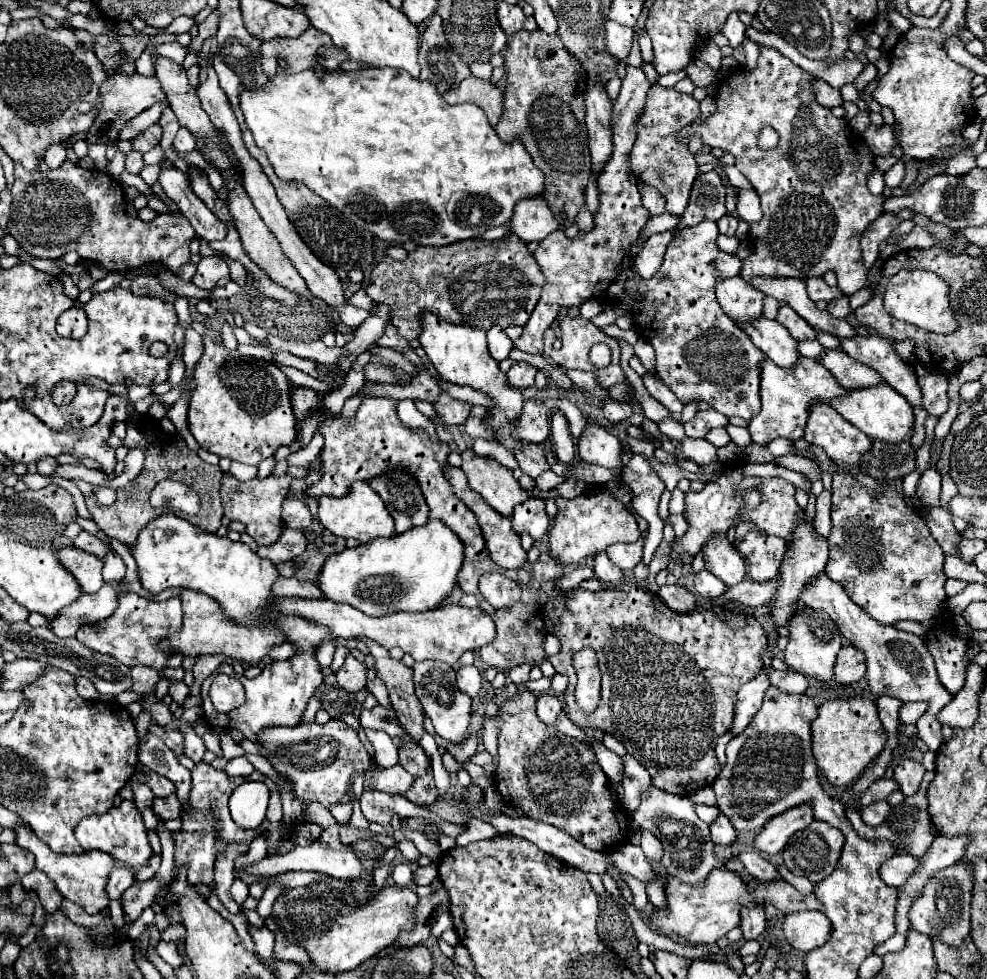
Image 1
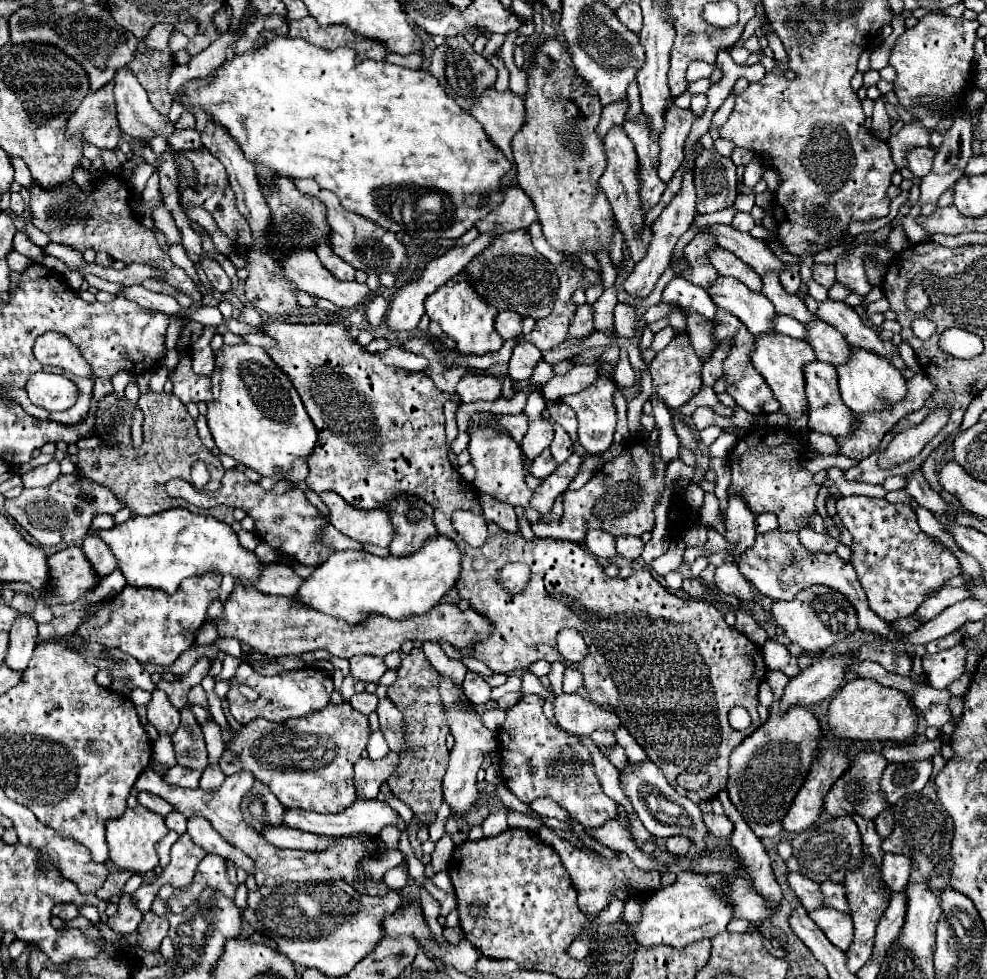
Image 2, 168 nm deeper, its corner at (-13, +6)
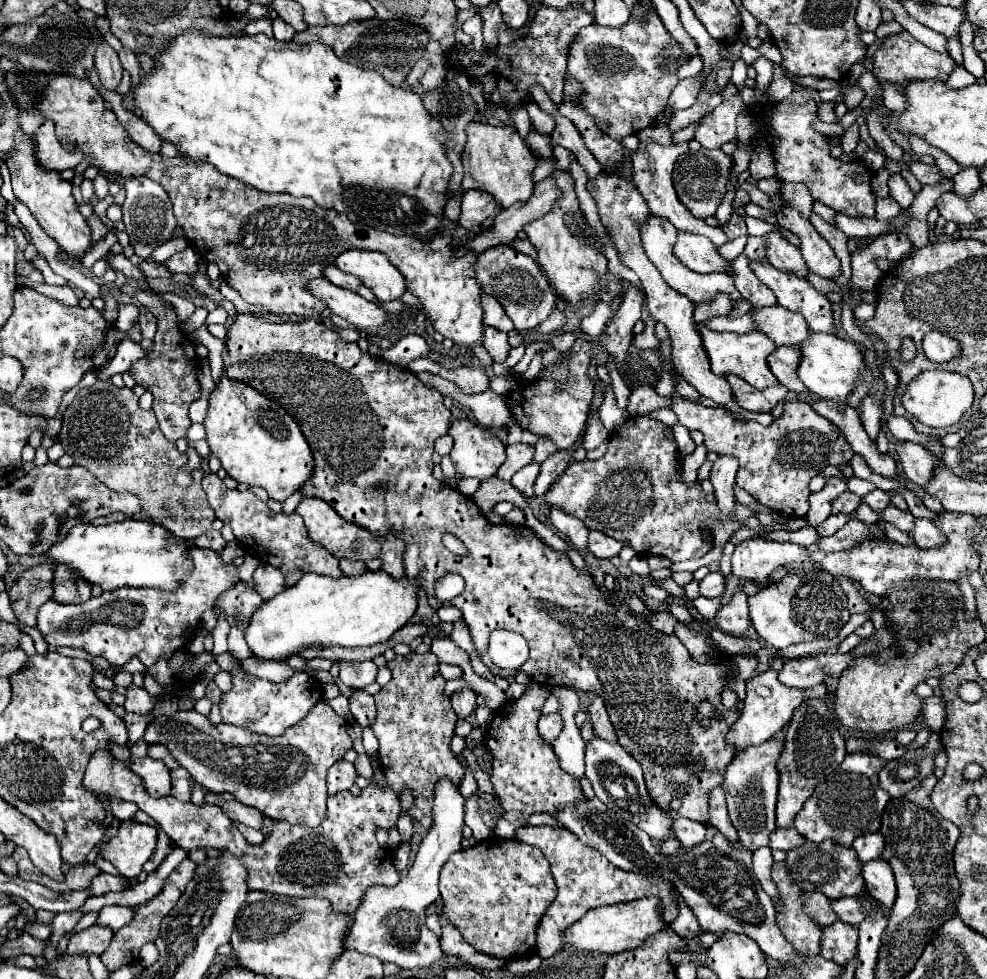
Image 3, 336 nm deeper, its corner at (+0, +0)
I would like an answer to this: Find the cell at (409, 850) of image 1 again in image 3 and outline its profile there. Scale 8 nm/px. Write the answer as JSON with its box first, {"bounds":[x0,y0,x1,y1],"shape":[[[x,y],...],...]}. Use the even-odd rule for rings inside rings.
{"bounds":[397,817,413,841],"shape":[[[399,817],[399,823],[397,823],[397,831],[401,833],[401,837],[405,839],[405,841],[409,841],[411,837],[413,837],[413,823],[411,823],[411,819],[409,817]]]}

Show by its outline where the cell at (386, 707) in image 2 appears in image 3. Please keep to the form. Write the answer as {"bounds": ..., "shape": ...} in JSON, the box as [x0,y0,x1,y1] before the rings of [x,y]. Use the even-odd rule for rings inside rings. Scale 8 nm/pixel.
{"bounds":[349,689,377,729],"shape":[[[357,689],[349,703],[351,703],[351,713],[353,713],[355,721],[357,721],[363,729],[369,729],[371,723],[375,721],[375,717],[377,717],[377,707],[375,707],[373,697],[367,695],[367,693],[363,693],[361,689]]]}

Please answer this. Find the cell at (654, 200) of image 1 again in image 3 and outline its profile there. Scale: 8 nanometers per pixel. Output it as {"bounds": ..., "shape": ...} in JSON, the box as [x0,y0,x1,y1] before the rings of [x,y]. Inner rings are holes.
{"bounds":[669,95,721,131],"shape":[[[715,95],[715,97],[711,97],[707,103],[695,103],[695,105],[689,107],[689,109],[675,111],[673,117],[671,117],[671,121],[669,121],[669,129],[671,129],[671,131],[677,131],[677,129],[683,129],[683,127],[689,127],[689,125],[697,123],[705,113],[713,111],[719,103],[721,103],[721,95]]]}

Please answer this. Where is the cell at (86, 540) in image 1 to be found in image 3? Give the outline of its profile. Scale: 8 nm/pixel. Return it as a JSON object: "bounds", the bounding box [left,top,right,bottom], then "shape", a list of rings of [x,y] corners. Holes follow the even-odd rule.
{"bounds":[53,563,91,603],"shape":[[[59,563],[55,567],[55,577],[53,577],[53,587],[55,595],[53,599],[59,603],[85,603],[91,597],[91,583],[83,581],[77,577],[77,573],[65,563]]]}

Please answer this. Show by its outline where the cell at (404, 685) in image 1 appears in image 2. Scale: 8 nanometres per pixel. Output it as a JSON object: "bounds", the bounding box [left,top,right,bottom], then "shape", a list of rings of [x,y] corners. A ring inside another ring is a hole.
{"bounds":[388,649,450,815],"shape":[[[412,649],[410,653],[402,653],[402,665],[398,669],[398,679],[388,687],[388,697],[402,713],[402,723],[406,725],[406,741],[410,741],[410,749],[400,753],[398,769],[390,775],[388,787],[394,795],[398,795],[414,815],[436,813],[442,805],[442,777],[448,765],[448,747],[446,737],[450,735],[446,711],[442,697],[438,693],[440,673],[430,665],[422,649]]]}

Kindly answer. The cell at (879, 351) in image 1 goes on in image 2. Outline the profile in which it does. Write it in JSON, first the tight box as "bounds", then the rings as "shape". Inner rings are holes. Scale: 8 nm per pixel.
{"bounds":[802,293,898,359],"shape":[[[808,293],[802,295],[802,301],[810,309],[810,313],[814,313],[818,319],[830,323],[832,327],[836,327],[850,345],[858,345],[858,347],[878,353],[886,359],[892,359],[892,355],[898,353],[898,349],[890,341],[880,341],[878,333],[874,329],[866,327],[860,321],[860,317],[854,313],[854,309],[848,307],[844,301],[832,301],[832,299],[818,301],[818,299],[810,297]]]}

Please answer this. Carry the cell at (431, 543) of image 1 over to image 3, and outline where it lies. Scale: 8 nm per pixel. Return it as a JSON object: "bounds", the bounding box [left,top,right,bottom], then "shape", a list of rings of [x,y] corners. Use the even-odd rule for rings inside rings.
{"bounds":[245,569,421,659],"shape":[[[383,569],[339,579],[305,573],[297,585],[265,601],[251,617],[245,639],[261,659],[285,659],[307,647],[369,647],[387,641],[417,611],[421,579],[389,577]]]}

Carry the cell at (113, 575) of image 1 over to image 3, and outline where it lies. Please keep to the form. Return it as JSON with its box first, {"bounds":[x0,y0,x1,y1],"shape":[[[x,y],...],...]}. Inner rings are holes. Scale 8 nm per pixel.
{"bounds":[37,547,239,667],"shape":[[[191,547],[191,557],[195,563],[193,573],[171,593],[159,589],[117,589],[77,605],[51,599],[39,609],[37,629],[49,645],[77,647],[89,655],[105,657],[111,665],[125,665],[131,657],[139,657],[145,667],[151,667],[159,659],[169,659],[177,649],[191,643],[201,613],[213,609],[221,591],[239,581],[237,567],[225,565],[211,549]]]}

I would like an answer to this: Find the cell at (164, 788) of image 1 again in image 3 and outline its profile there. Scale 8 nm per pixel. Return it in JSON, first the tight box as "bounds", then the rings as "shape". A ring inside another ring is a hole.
{"bounds":[171,767,193,801],"shape":[[[177,767],[171,771],[171,795],[179,801],[189,801],[193,791],[193,777],[185,767]]]}

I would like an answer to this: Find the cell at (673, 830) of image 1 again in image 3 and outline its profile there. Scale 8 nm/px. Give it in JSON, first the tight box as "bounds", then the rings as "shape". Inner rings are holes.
{"bounds":[585,737,675,841],"shape":[[[593,737],[585,749],[585,775],[589,777],[595,795],[611,811],[615,811],[623,819],[629,819],[631,823],[635,823],[639,829],[649,833],[651,839],[663,841],[673,833],[675,819],[669,815],[669,811],[663,811],[661,807],[655,805],[655,801],[651,799],[651,795],[645,787],[641,765],[631,755],[627,755],[627,751],[621,745],[605,743],[603,739]]]}

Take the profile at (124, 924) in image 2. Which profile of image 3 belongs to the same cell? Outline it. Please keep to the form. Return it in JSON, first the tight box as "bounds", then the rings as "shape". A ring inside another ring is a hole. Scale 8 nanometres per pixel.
{"bounds":[67,925,113,955],"shape":[[[91,925],[83,929],[81,933],[73,935],[67,945],[67,955],[75,953],[89,953],[89,955],[101,955],[113,939],[113,929],[107,925]]]}

